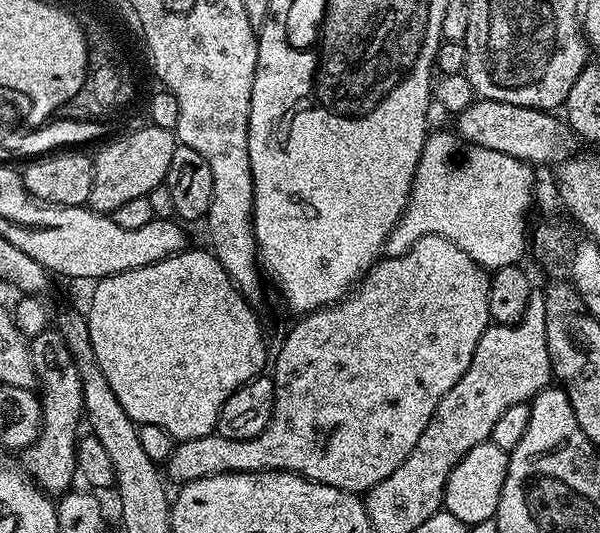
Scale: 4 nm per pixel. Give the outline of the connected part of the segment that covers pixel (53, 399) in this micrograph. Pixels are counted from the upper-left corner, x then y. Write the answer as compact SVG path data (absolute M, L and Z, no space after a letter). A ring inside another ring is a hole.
M48 327L44 333L30 338L31 358L35 364L38 384L43 385L41 402L43 405L43 429L39 438L22 450L21 465L32 481L48 495L62 495L72 488L71 480L76 480L75 446L80 436L79 421L84 420L81 375L77 363L67 349L65 339L54 328Z

